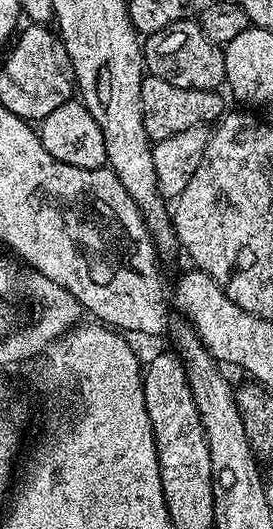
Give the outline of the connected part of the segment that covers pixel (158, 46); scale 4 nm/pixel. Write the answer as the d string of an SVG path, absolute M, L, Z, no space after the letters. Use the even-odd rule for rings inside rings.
M193 20L173 22L143 42L146 71L154 78L167 80L167 84L175 84L175 88L217 90L225 82L224 54L222 47L203 36L200 25Z

